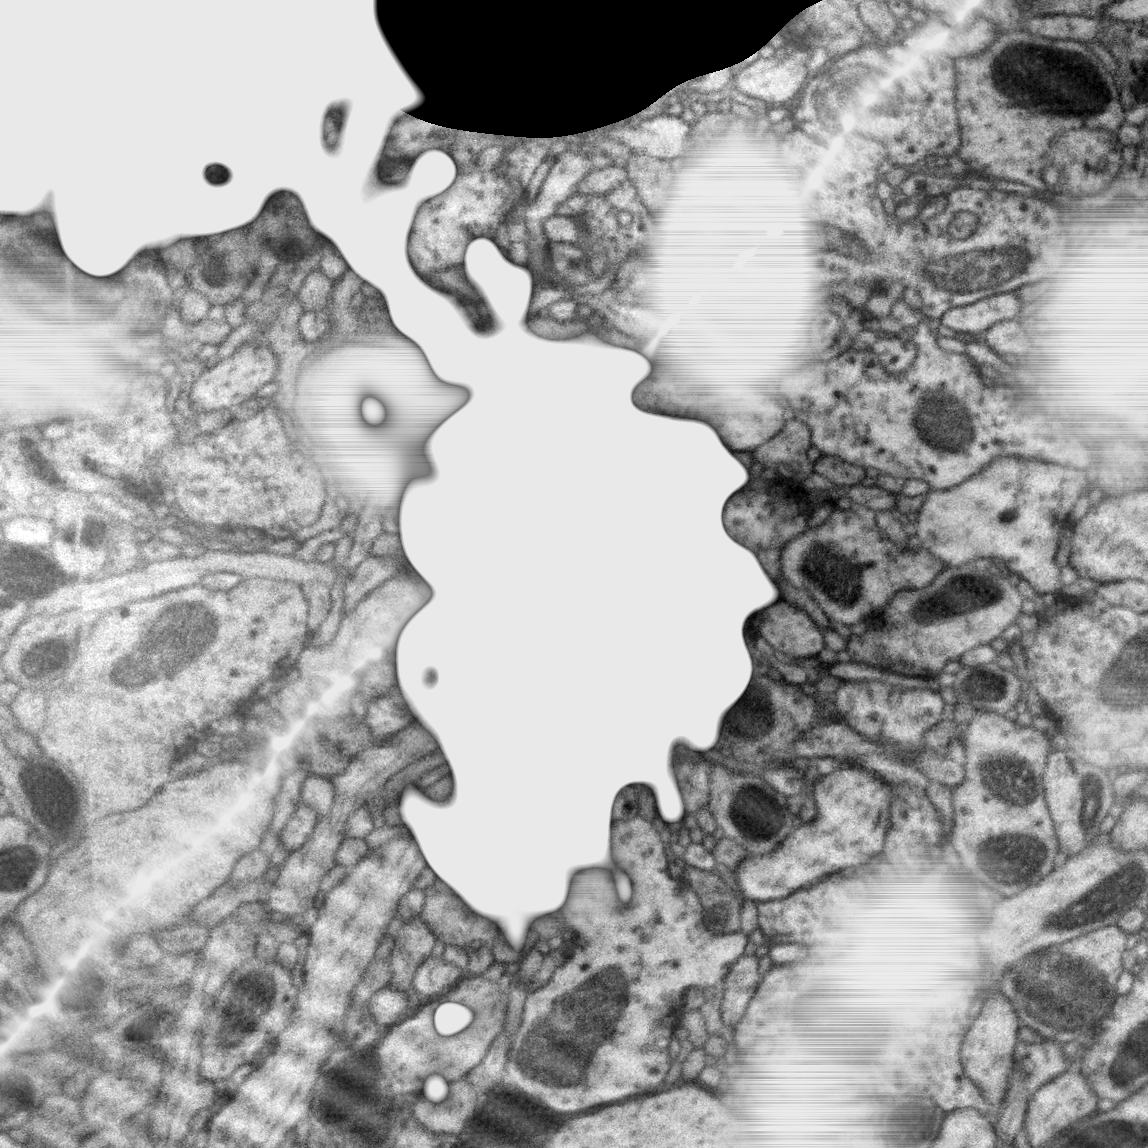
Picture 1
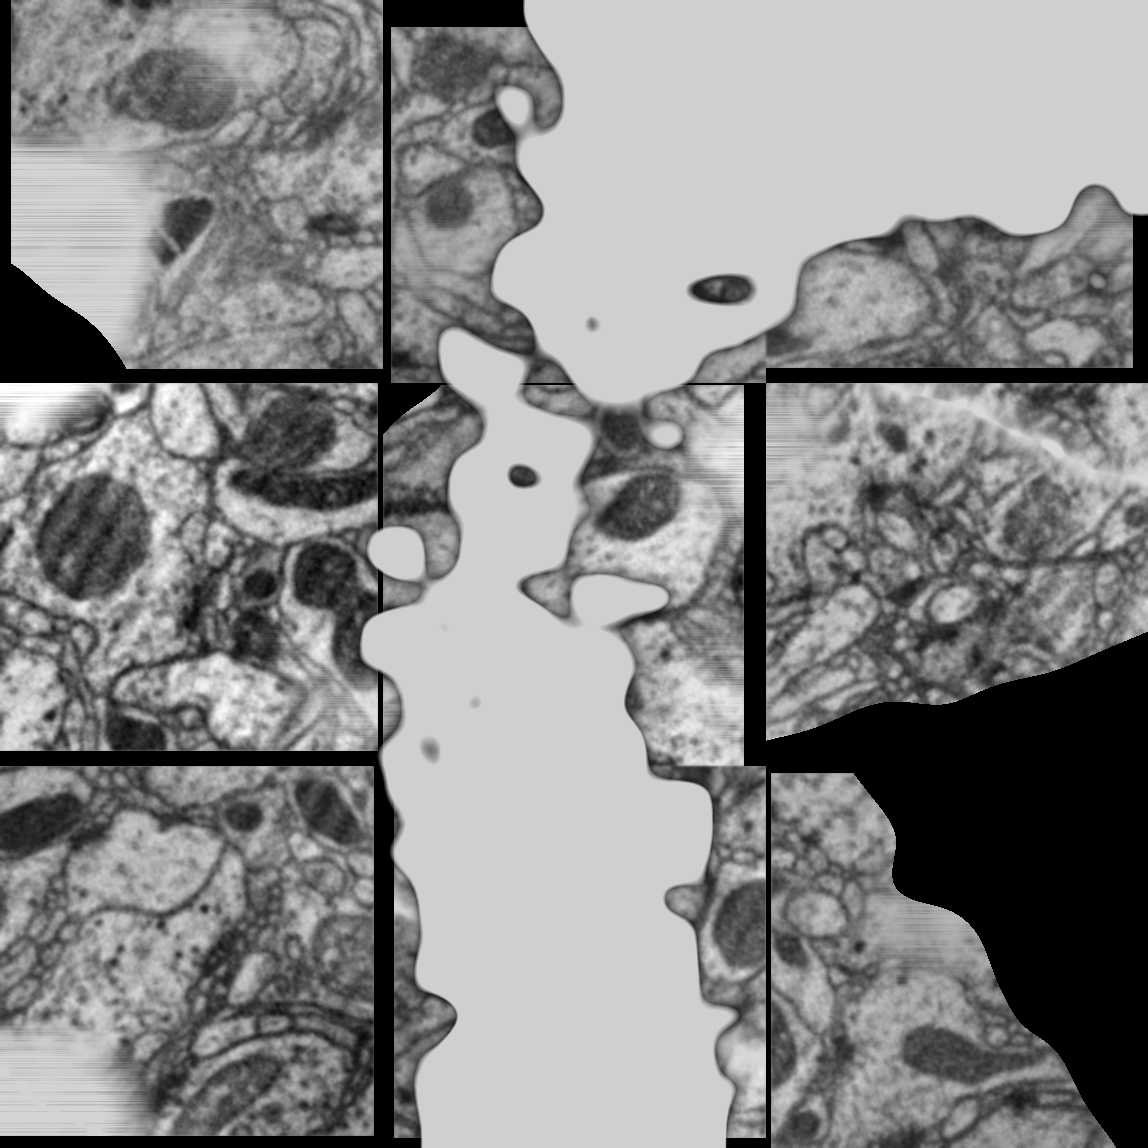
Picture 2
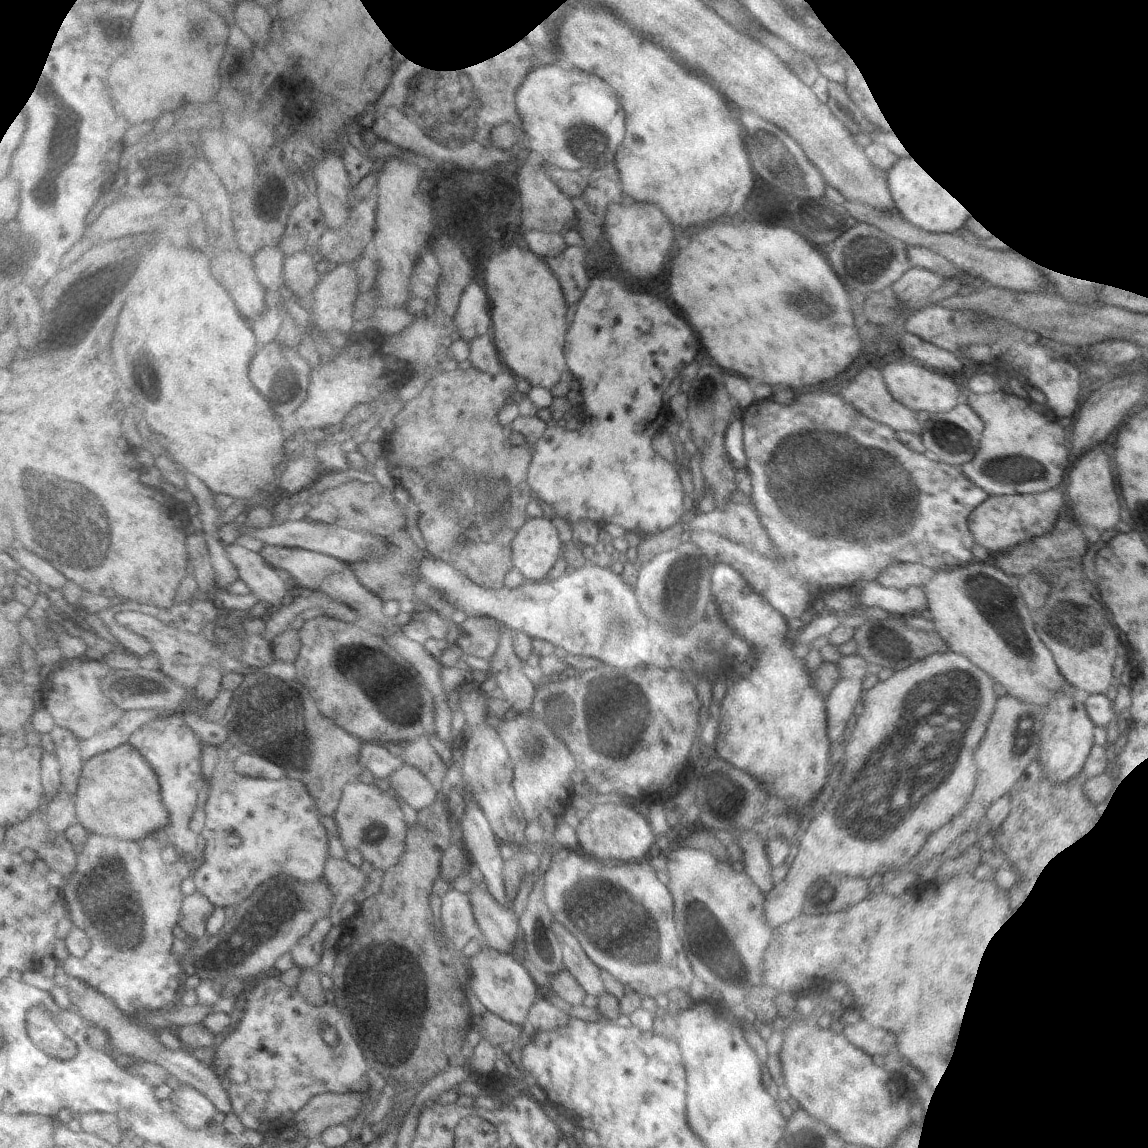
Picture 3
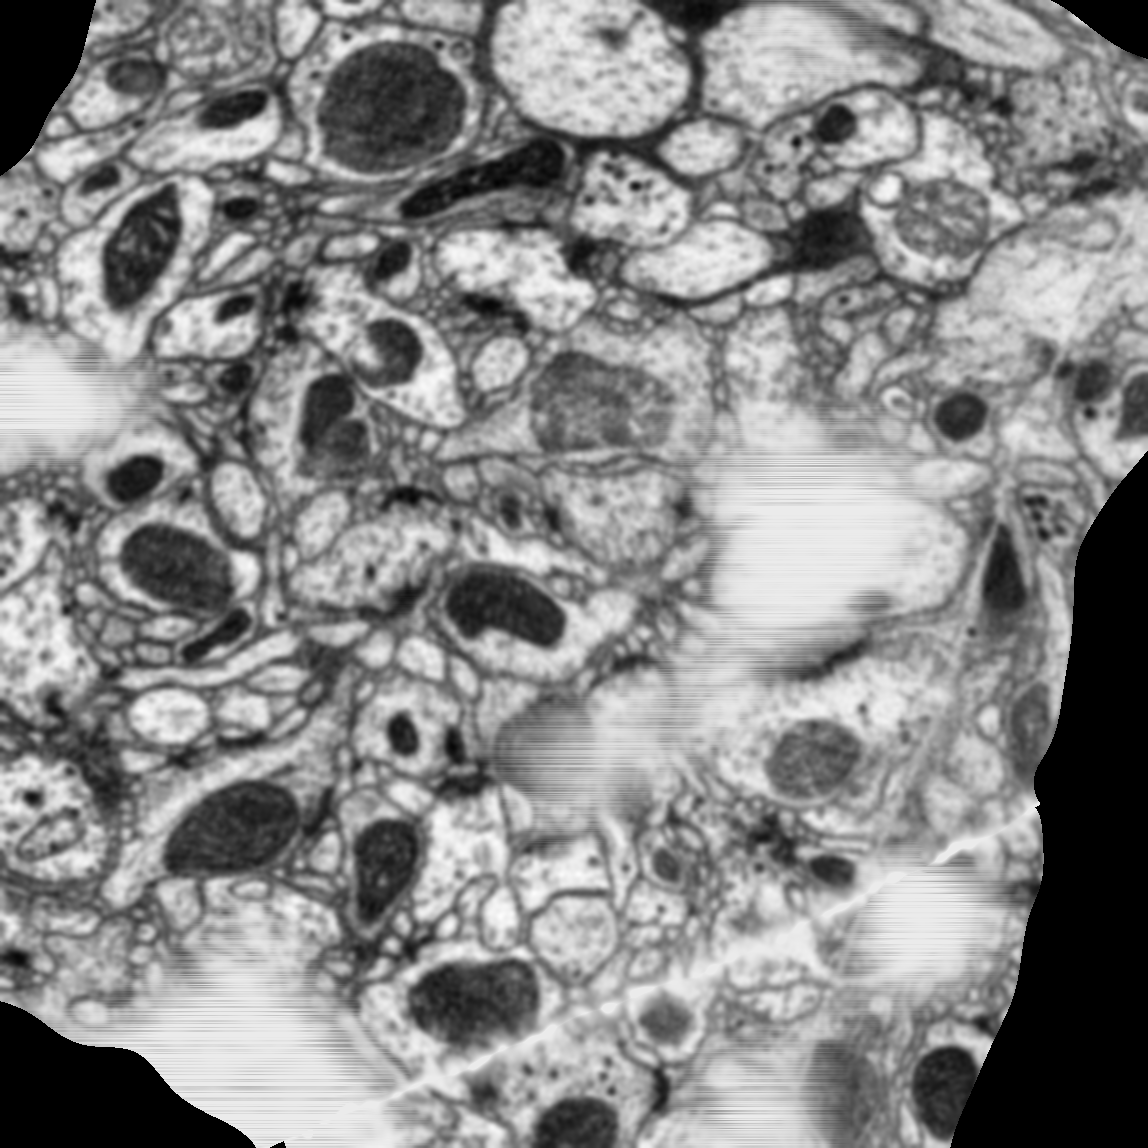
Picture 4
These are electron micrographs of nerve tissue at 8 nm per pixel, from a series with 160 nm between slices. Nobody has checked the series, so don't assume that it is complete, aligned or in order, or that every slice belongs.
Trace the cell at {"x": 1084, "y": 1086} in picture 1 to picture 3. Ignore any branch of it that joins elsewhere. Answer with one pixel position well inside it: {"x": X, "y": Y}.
{"x": 1094, "y": 500}

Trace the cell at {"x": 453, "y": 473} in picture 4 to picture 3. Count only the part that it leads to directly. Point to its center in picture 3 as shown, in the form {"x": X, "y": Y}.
{"x": 479, "y": 637}

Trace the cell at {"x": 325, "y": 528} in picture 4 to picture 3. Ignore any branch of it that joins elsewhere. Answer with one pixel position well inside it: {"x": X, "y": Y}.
{"x": 542, "y": 761}

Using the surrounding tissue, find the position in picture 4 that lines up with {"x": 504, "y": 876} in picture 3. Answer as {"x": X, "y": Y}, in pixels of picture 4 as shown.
{"x": 274, "y": 638}

